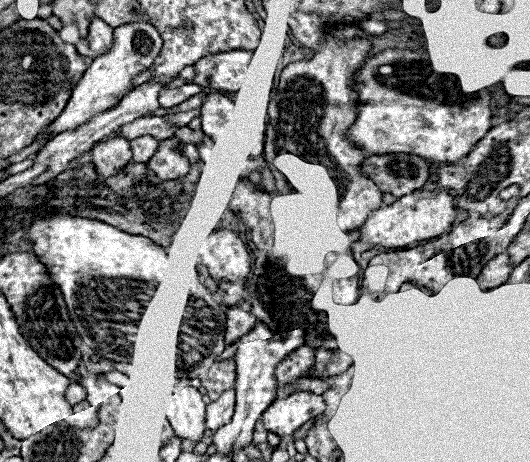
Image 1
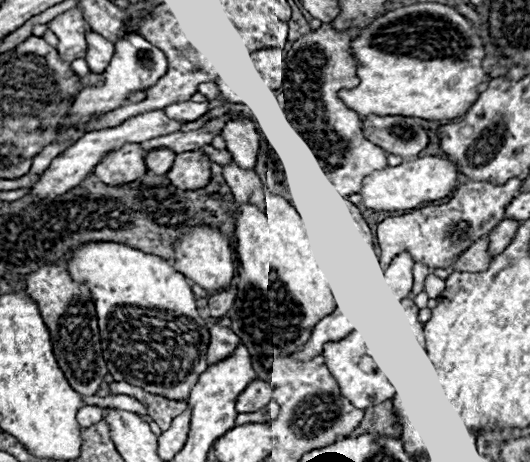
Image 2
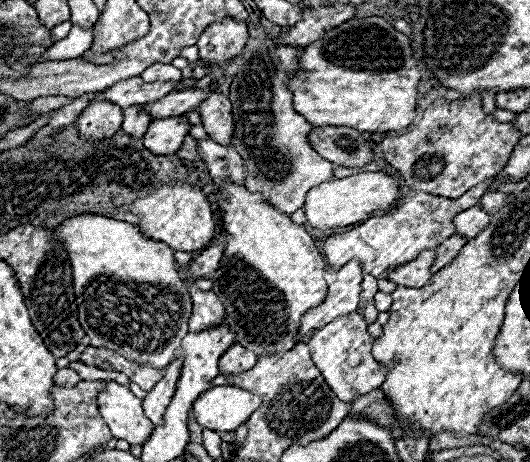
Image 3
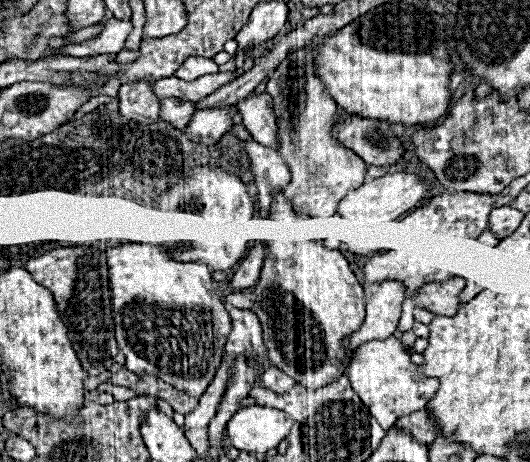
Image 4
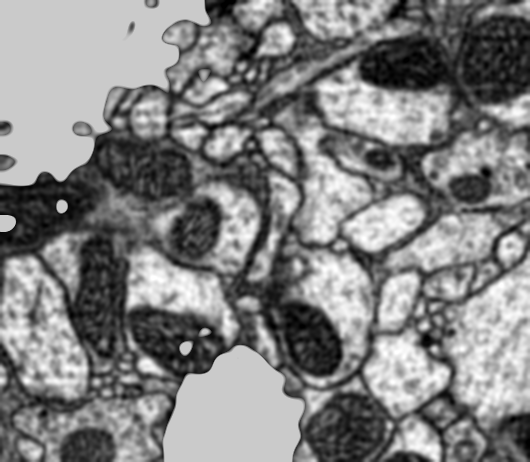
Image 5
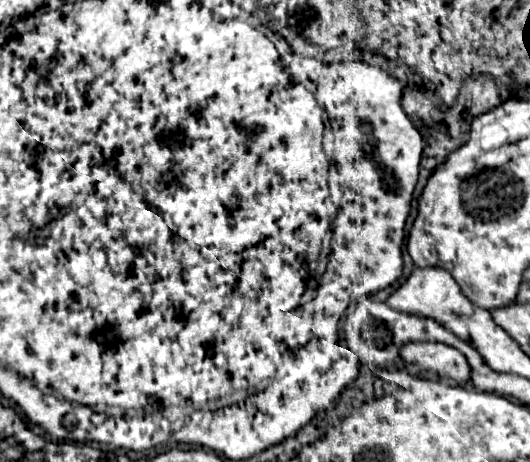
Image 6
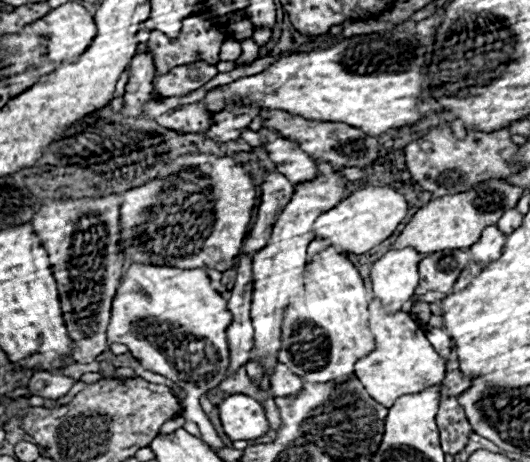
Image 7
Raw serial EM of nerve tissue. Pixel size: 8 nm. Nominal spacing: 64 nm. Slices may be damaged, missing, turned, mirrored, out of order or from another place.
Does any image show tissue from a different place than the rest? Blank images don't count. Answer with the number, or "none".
6

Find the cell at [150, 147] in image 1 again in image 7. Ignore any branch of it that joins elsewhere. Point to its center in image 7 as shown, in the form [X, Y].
[194, 119]

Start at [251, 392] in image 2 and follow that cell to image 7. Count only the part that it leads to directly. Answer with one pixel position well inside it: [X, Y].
[284, 383]

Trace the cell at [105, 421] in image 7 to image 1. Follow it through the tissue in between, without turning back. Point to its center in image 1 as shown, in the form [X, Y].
[51, 454]

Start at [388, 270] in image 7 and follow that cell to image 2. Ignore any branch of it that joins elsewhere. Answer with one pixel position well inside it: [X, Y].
[395, 284]

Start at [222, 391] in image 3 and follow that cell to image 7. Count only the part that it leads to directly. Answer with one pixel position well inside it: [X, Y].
[244, 419]

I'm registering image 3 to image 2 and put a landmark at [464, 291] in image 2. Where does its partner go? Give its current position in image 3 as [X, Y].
[413, 306]

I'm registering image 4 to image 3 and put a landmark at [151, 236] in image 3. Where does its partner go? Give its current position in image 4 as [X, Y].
[187, 255]

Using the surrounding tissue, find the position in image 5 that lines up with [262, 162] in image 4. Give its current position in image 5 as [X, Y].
[272, 183]

